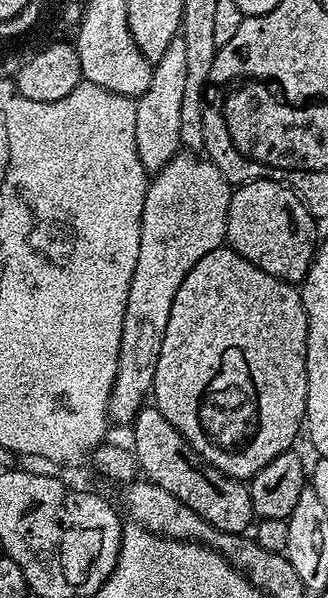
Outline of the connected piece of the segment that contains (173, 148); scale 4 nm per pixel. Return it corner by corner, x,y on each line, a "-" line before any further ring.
177,35
172,38
168,49
159,60
153,64
150,86
138,97
135,107
135,146
138,150
139,161
145,172
155,173
170,161
181,150
181,121
182,121
182,98
186,89
186,43
183,36

